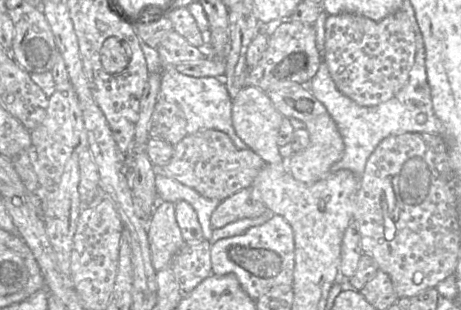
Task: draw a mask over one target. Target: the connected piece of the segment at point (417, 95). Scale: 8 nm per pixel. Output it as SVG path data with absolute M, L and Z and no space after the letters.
M411 22L416 36L416 55L408 83L394 97L376 106L366 107L341 93L331 78L326 59L321 59L317 73L308 83L313 96L321 102L334 120L344 142L344 153L333 169L346 169L358 178L368 158L387 137L404 133L429 133L444 136L444 127L433 111L431 89L425 67L424 42L416 22Z

